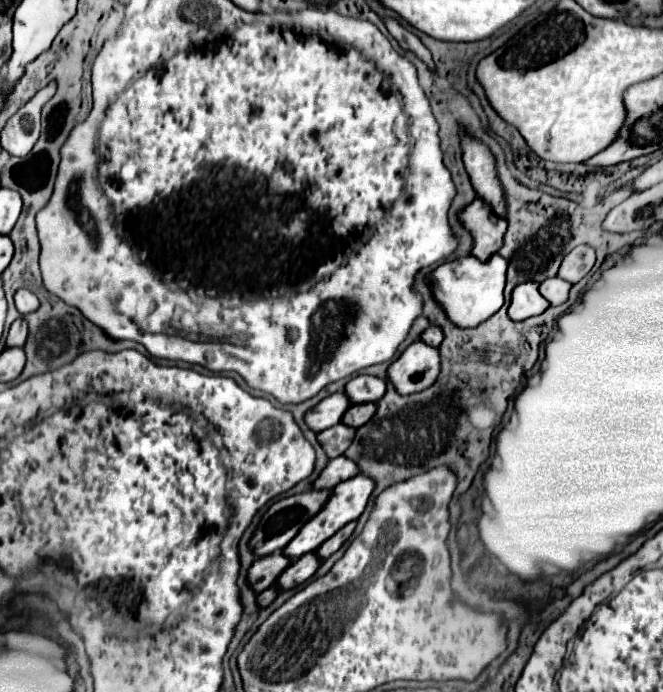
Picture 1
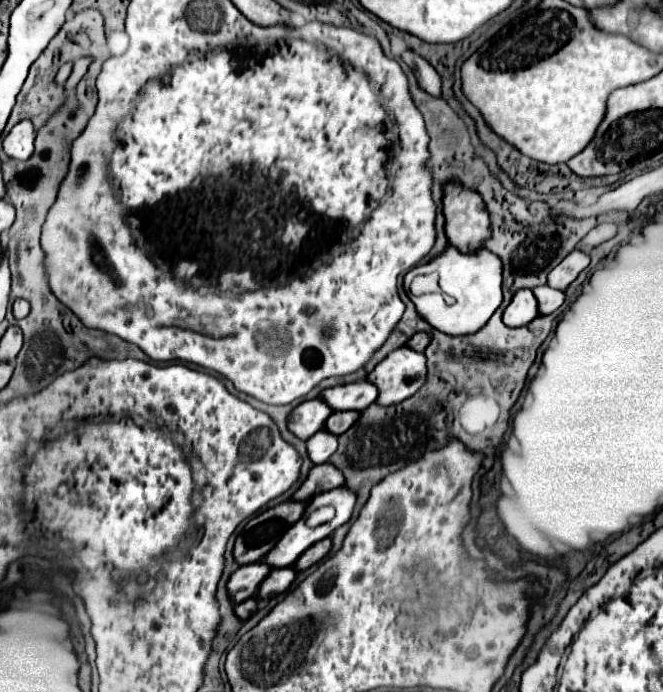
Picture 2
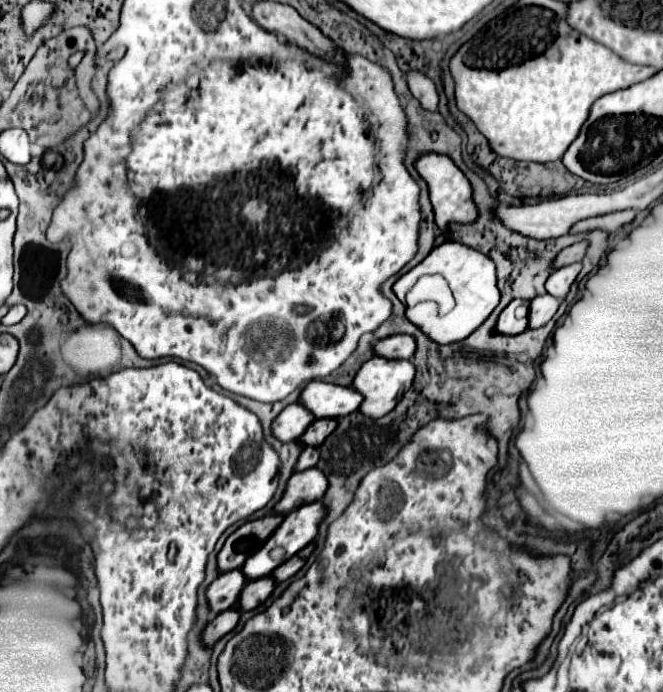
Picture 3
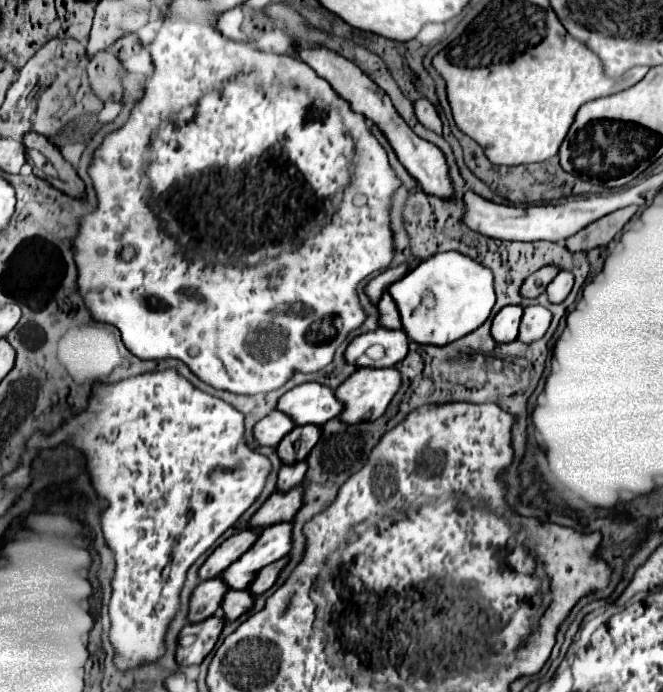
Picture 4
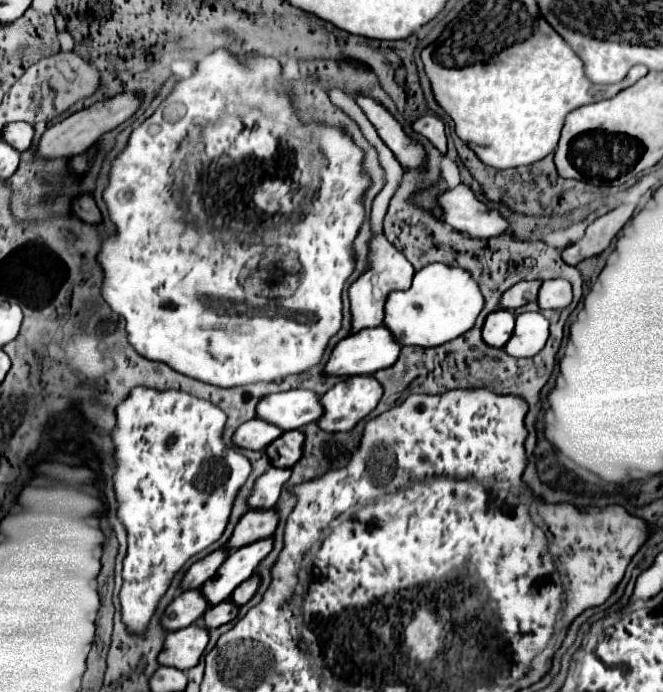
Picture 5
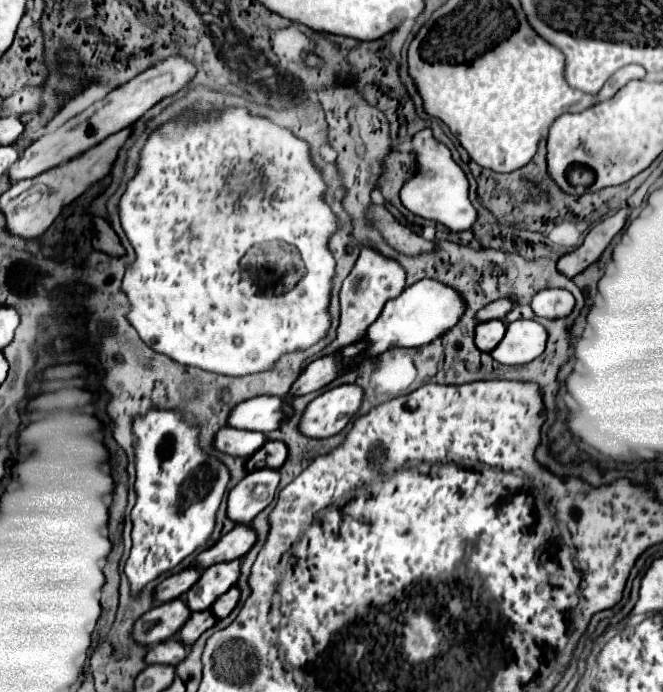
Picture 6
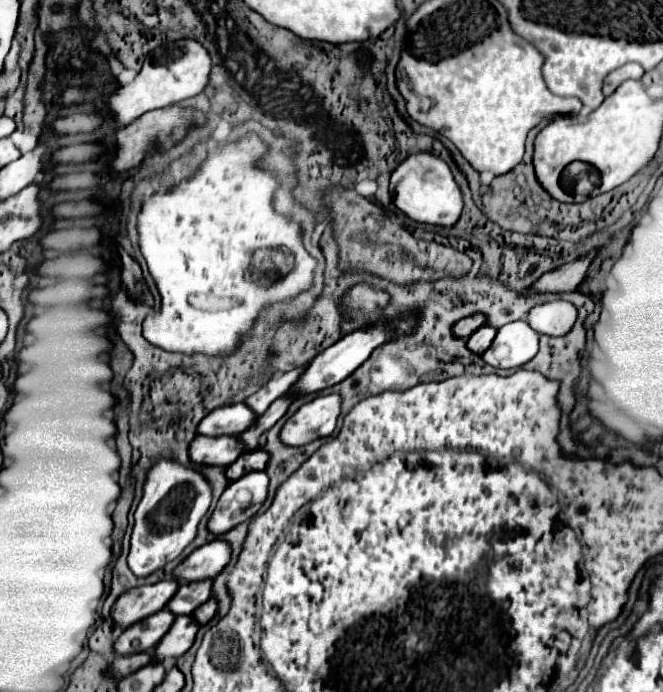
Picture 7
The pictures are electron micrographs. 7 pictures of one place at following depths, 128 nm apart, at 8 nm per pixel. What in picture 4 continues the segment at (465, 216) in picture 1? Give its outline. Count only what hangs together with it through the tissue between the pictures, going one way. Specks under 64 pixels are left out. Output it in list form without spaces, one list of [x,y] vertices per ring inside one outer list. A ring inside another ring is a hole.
[[[312,46],[312,48],[298,48],[298,56],[322,78],[326,78],[332,88],[344,98],[350,102],[352,110],[368,116],[370,120],[374,120],[382,132],[386,134],[386,138],[390,140],[398,160],[404,164],[404,168],[420,182],[424,194],[430,194],[430,196],[436,196],[440,200],[450,200],[454,196],[454,186],[452,186],[452,180],[450,180],[450,172],[448,172],[448,164],[446,164],[446,158],[444,154],[440,152],[440,148],[436,148],[434,144],[418,138],[410,126],[400,120],[400,116],[396,114],[390,98],[386,96],[386,92],[382,88],[378,88],[372,80],[368,80],[368,76],[356,66],[352,64],[352,60],[346,60],[342,54],[326,48],[326,46]]]

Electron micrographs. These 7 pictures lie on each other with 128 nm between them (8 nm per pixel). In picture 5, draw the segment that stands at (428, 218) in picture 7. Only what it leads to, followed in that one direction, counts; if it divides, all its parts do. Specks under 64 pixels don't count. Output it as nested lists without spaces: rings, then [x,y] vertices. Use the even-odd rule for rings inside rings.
[[[420,116],[414,124],[412,124],[414,132],[420,132],[422,136],[426,136],[440,152],[446,152],[446,134],[444,134],[444,124],[440,118],[436,116]],[[458,184],[454,190],[444,192],[440,196],[440,206],[444,208],[446,222],[472,238],[506,236],[512,228],[508,218],[480,202],[466,184]]]

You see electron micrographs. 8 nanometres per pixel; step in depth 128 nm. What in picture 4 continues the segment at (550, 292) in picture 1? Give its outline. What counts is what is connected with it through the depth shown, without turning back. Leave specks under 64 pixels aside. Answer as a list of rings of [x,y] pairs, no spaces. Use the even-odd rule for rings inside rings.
[[[538,304],[536,306],[528,306],[524,310],[524,316],[522,316],[518,340],[524,340],[524,342],[538,340],[548,330],[550,320],[552,320],[552,312],[546,306],[538,306]]]

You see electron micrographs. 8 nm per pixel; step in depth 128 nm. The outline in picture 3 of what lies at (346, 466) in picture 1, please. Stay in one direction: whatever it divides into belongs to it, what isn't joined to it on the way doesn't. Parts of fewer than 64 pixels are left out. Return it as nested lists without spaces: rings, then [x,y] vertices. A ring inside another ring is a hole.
[[[308,468],[304,472],[294,472],[288,480],[282,500],[274,506],[276,514],[288,514],[302,504],[320,500],[328,490],[328,478],[318,468]]]

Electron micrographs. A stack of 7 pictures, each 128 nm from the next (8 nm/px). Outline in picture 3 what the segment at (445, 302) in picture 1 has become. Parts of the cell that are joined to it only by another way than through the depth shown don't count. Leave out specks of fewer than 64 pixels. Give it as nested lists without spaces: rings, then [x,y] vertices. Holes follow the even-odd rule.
[[[448,240],[440,246],[436,246],[416,268],[412,268],[408,274],[400,276],[398,282],[394,284],[394,292],[400,296],[400,300],[404,300],[404,294],[410,290],[410,286],[414,286],[414,282],[424,274],[442,274],[456,298],[456,306],[444,316],[438,314],[436,304],[432,304],[432,302],[422,302],[422,304],[406,310],[408,320],[412,324],[416,324],[422,332],[426,332],[438,344],[452,344],[452,342],[460,342],[460,340],[468,338],[492,314],[492,310],[500,302],[500,290],[496,288],[494,260],[460,242]]]

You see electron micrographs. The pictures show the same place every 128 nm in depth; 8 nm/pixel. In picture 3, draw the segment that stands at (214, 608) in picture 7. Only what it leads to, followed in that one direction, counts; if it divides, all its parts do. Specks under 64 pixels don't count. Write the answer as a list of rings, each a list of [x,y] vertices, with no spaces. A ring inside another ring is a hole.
[[[308,544],[308,548],[304,548],[300,554],[292,556],[292,560],[286,560],[280,568],[276,568],[276,572],[272,572],[276,582],[284,582],[284,580],[292,578],[306,564],[306,558],[314,552],[314,548],[316,548],[316,544]]]

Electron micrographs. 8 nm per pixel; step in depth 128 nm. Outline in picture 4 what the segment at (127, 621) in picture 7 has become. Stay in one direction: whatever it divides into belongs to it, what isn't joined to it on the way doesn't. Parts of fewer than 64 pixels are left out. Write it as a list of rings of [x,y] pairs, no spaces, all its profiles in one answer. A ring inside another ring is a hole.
[[[240,530],[234,536],[226,538],[210,556],[208,560],[202,564],[200,568],[200,578],[208,580],[208,578],[218,578],[232,562],[236,562],[244,552],[248,552],[248,548],[252,548],[252,544],[256,542],[256,538],[260,536],[260,530]]]

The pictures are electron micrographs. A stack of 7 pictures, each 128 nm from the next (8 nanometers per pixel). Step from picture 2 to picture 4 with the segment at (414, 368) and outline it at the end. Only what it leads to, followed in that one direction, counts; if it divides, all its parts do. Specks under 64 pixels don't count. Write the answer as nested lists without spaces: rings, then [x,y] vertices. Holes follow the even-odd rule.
[[[358,368],[346,382],[342,382],[336,390],[336,396],[340,396],[340,400],[344,400],[348,404],[348,410],[344,410],[340,414],[340,418],[348,424],[356,424],[356,422],[364,422],[364,420],[376,420],[380,418],[388,404],[392,402],[394,394],[400,390],[402,386],[402,374],[398,368]]]

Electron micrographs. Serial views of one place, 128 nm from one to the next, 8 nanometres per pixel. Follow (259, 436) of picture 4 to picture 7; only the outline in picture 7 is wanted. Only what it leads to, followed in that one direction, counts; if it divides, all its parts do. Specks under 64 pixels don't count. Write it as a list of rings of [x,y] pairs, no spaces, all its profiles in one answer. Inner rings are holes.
[[[198,436],[192,442],[190,458],[198,464],[230,466],[246,452],[246,444],[238,436]]]

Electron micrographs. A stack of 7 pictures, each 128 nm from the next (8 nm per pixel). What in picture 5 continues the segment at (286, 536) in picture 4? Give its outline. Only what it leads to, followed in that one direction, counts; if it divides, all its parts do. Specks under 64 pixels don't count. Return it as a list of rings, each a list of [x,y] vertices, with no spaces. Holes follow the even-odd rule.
[[[270,536],[230,552],[228,560],[220,566],[216,576],[202,586],[204,596],[208,596],[210,604],[228,600],[232,592],[254,574],[256,566],[270,554],[272,548],[274,548],[274,538]]]

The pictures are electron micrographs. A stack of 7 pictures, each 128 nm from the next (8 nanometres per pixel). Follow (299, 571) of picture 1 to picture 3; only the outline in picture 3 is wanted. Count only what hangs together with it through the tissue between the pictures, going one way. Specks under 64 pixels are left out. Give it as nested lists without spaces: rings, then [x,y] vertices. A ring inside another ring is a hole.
[[[264,576],[258,580],[250,580],[244,586],[244,592],[240,594],[240,610],[254,610],[258,604],[262,604],[272,590],[276,588],[276,580],[272,576]]]

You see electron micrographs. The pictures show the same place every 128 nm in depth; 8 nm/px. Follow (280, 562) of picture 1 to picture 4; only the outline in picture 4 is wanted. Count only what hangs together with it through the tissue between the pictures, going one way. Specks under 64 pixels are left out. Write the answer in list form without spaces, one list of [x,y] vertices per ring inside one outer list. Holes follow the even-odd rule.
[[[212,578],[212,580],[200,582],[190,598],[188,622],[202,622],[202,620],[214,616],[218,612],[218,608],[222,606],[222,600],[228,590],[230,588],[226,586],[226,582],[222,578]]]

